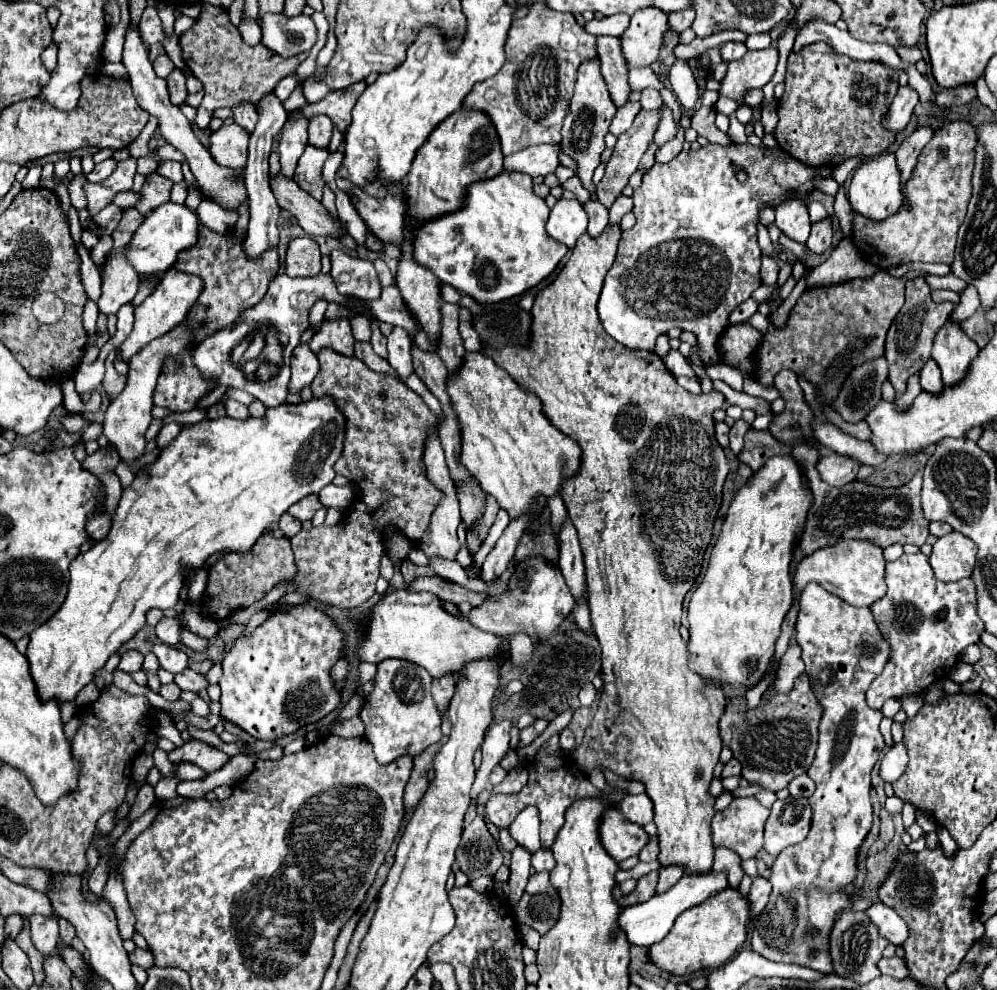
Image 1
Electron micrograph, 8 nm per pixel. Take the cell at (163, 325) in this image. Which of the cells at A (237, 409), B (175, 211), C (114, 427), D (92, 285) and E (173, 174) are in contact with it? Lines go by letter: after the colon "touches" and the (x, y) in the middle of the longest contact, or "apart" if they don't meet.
A: apart
B: touches (165, 271)
C: touches (155, 339)
D: apart
E: apart

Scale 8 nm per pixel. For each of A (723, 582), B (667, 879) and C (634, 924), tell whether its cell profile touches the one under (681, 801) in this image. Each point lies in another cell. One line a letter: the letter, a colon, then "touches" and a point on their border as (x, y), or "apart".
A: touches (696, 671)
B: touches (676, 864)
C: touches (698, 872)

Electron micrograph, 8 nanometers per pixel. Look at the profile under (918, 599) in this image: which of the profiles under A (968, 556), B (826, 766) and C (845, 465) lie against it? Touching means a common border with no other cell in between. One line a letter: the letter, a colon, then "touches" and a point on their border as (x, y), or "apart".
A: touches (940, 579)
B: touches (884, 664)
C: apart

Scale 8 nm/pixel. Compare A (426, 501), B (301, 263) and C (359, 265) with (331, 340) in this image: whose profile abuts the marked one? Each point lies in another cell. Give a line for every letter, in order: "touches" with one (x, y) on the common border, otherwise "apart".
A: touches (335, 352)
B: apart
C: apart

